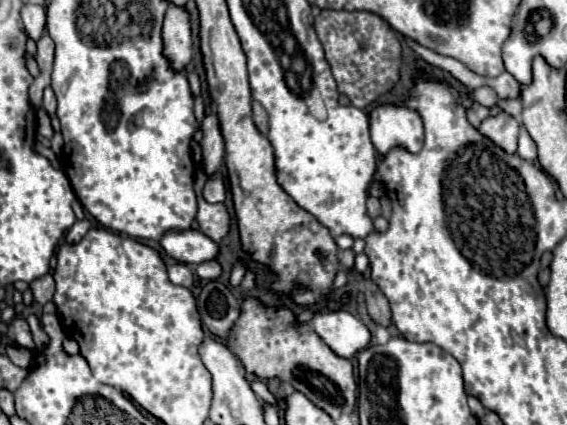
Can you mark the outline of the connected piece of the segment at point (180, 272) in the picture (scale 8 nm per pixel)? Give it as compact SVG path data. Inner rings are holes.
M182 262L172 264L172 266L168 268L168 276L170 276L170 280L172 280L174 284L186 286L186 288L190 288L192 282L194 282L194 274L192 274L190 266L186 266L186 264L182 264Z

